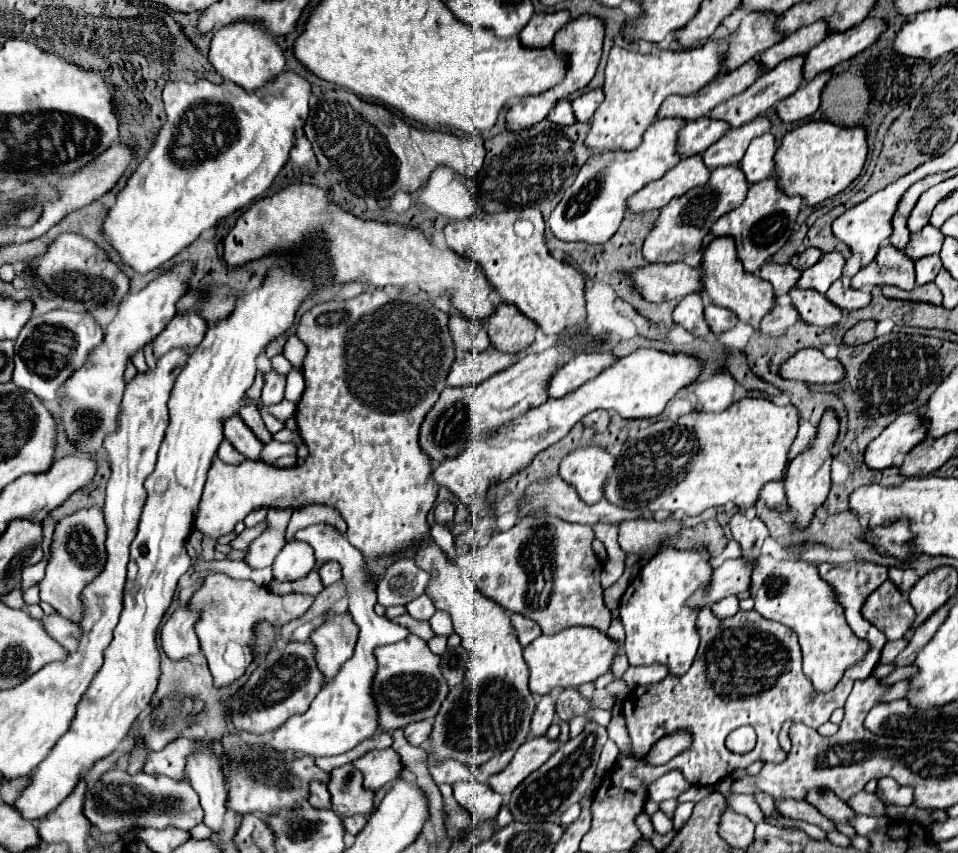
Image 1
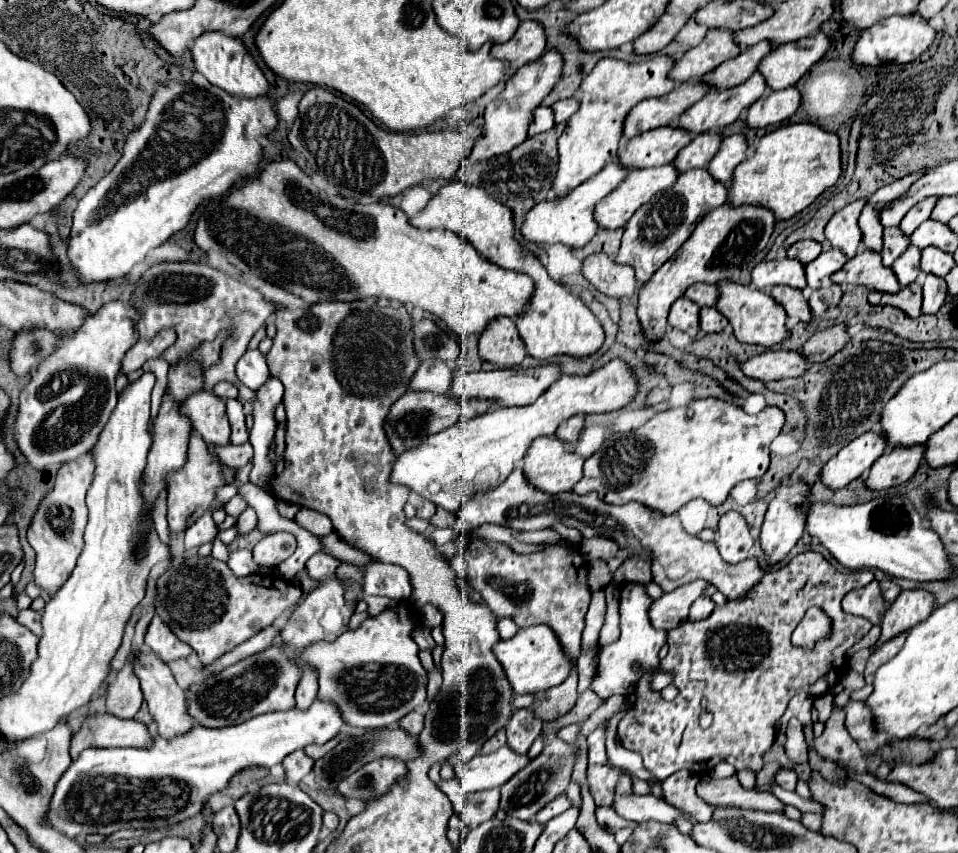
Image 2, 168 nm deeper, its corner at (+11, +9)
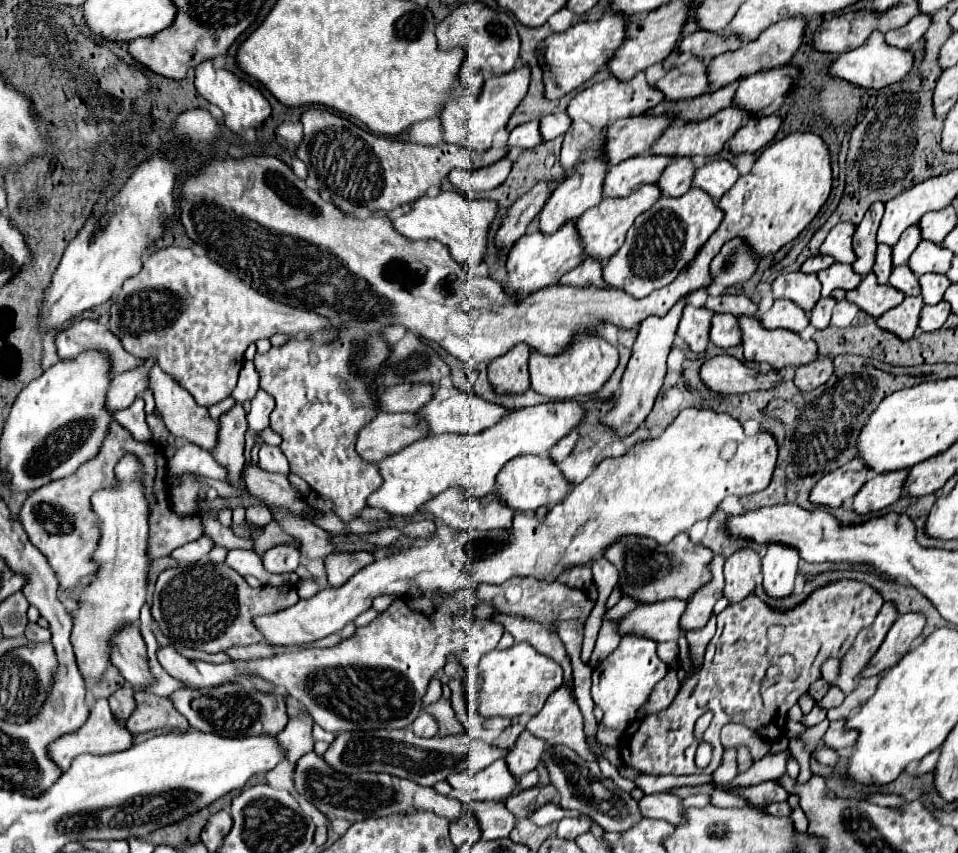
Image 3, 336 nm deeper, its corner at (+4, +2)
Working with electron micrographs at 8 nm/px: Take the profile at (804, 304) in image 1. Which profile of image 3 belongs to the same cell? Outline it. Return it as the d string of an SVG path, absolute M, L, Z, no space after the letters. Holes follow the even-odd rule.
M775 301L773 307L759 317L759 321L765 329L787 329L793 333L801 333L809 325L805 311L791 301Z

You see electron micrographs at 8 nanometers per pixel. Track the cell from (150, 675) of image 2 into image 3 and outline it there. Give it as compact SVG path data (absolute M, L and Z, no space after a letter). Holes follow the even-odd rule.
M131 623L119 629L119 633L115 633L115 637L111 639L109 661L135 689L153 683L153 675L147 667L145 641L139 633L139 625Z

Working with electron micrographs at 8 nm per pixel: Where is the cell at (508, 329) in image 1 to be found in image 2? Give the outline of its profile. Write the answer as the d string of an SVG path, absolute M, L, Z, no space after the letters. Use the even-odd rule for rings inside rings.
M500 316L500 320L492 320L492 324L484 328L478 340L478 352L482 360L488 360L500 368L516 366L526 356L518 328L514 320L508 320L508 316Z

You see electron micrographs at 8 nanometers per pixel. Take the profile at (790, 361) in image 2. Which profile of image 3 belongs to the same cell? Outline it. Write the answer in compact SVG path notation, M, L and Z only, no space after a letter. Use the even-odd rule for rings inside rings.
M719 355L705 361L699 369L699 379L707 385L707 389L723 395L749 393L761 387L775 387L783 379L781 373L757 373L729 355Z

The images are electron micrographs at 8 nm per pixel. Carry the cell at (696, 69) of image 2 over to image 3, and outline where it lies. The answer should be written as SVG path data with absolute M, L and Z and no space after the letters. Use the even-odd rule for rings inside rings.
M691 57L687 63L667 71L667 75L655 83L655 89L659 89L667 101L699 97L707 89L705 69L707 65L701 59Z

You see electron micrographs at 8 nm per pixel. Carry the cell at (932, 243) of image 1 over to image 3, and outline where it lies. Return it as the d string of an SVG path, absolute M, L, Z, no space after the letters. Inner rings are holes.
M879 245L877 247L877 255L875 255L875 263L873 263L873 273L877 275L877 283L885 285L889 275L891 275L891 247L887 245Z

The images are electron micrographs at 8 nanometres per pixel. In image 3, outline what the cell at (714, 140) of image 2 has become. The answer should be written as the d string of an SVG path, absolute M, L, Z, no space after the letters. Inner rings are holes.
M689 157L673 159L663 171L663 177L659 177L657 181L661 197L679 197L687 193L691 187L693 173L695 173L695 167Z

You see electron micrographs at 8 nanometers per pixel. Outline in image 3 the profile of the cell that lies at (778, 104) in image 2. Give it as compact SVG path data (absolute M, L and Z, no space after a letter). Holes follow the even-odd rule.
M769 115L769 117L749 117L741 129L731 137L729 149L737 157L741 153L757 153L761 151L777 133L781 125L779 115Z

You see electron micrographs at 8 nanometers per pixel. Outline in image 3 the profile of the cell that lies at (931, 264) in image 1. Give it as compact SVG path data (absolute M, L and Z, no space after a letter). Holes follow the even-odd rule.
M907 265L893 269L893 273L889 277L889 285L905 295L911 295L911 297L919 295L919 279L911 273L911 269Z

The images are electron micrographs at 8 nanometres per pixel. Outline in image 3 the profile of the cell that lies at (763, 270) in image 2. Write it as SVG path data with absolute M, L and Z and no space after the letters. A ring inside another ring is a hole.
M803 271L783 273L773 281L773 297L789 299L789 301L797 303L805 313L809 313L821 297L819 279L815 273L811 273L811 275L807 275Z

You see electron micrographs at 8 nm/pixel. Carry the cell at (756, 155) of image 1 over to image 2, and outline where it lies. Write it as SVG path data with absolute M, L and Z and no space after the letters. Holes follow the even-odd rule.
M732 134L732 136L728 136L722 142L718 154L712 158L712 162L708 166L710 174L716 180L720 180L726 186L730 186L732 184L732 172L736 170L736 166L742 160L746 160L746 150L748 150L748 140L746 140L744 134Z

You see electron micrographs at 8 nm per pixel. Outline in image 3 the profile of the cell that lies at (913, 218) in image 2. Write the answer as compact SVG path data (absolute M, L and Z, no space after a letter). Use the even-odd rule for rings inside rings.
M911 225L903 235L901 239L893 245L893 251L891 251L891 261L893 261L893 267L899 267L899 265L905 265L909 255L915 251L915 247L921 243L921 233L919 233L919 227L917 225Z

